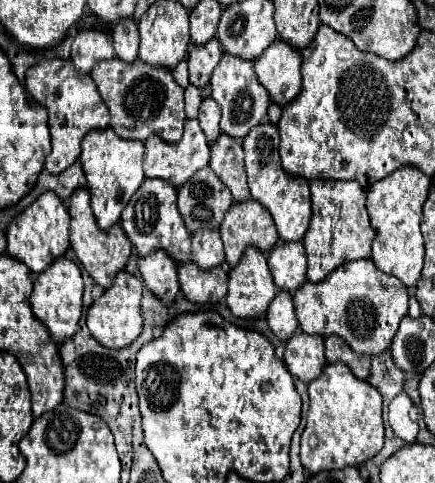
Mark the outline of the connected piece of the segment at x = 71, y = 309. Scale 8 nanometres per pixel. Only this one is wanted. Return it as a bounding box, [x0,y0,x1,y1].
[30,256,84,344]

